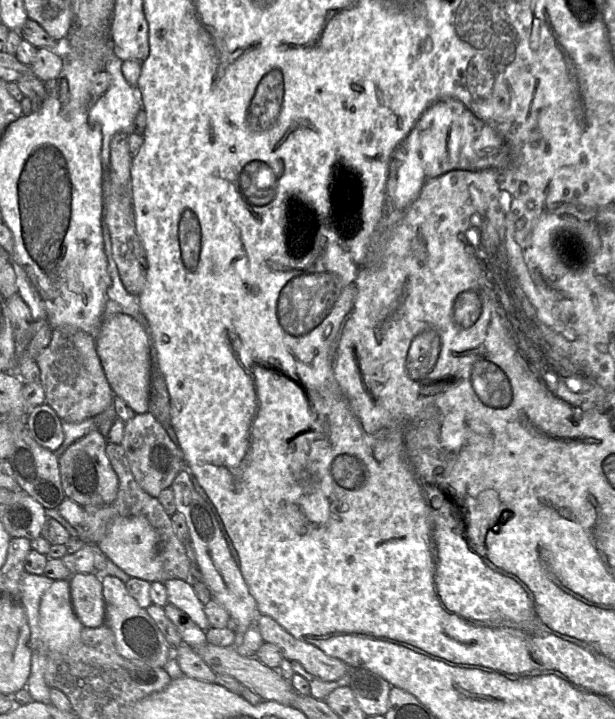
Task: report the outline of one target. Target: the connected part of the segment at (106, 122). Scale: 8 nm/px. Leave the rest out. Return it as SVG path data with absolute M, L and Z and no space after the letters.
M113 55L104 65L104 70L110 75L110 86L108 90L98 98L95 98L89 109L90 125L100 125L102 132L101 145L101 168L102 182L104 180L104 170L110 167L110 141L114 134L125 132L134 133L134 122L140 106L134 97L134 87L131 86L124 78L122 73L122 60Z

